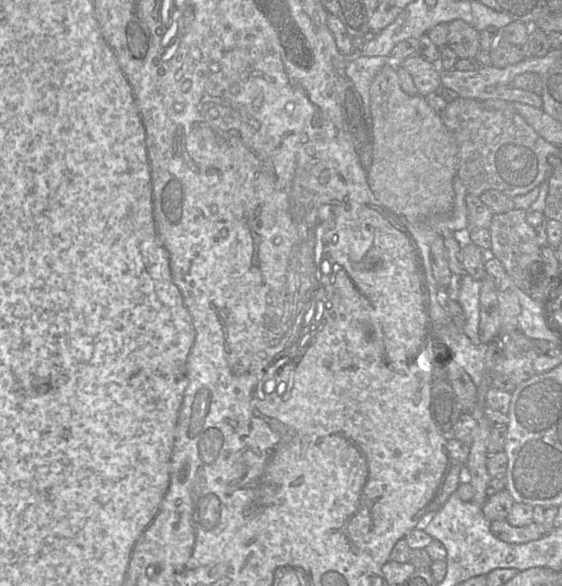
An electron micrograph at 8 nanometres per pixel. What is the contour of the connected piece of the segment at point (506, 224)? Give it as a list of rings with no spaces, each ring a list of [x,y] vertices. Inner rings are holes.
[[[513,209],[506,213],[494,214],[489,227],[491,235],[491,248],[489,255],[496,257],[503,265],[506,273],[514,284],[529,294],[531,277],[538,277],[538,269],[543,270],[541,247],[537,244],[535,228],[526,220],[526,212],[521,209]]]

